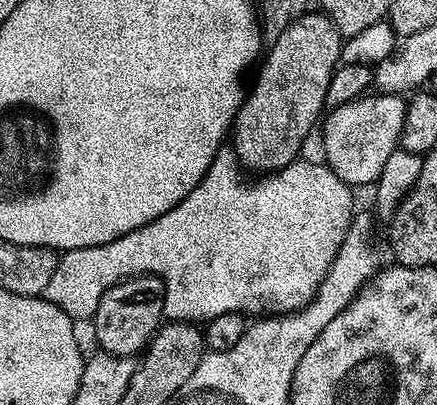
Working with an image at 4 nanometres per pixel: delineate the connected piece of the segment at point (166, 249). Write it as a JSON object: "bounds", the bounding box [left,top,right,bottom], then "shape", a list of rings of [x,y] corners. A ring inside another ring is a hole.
{"bounds":[42,148,353,324],"shape":[[[224,148],[219,150],[213,160],[213,164],[205,172],[203,179],[197,184],[197,188],[193,188],[193,192],[189,192],[189,196],[185,196],[185,200],[181,200],[176,206],[169,208],[169,212],[157,216],[157,220],[153,220],[149,224],[145,224],[141,228],[137,228],[112,242],[106,242],[100,246],[86,246],[80,250],[66,251],[59,259],[57,272],[53,272],[49,284],[45,284],[45,292],[42,297],[46,298],[48,302],[57,304],[57,308],[64,310],[73,320],[80,320],[79,318],[94,319],[101,296],[105,296],[105,292],[109,292],[109,288],[113,288],[117,283],[142,275],[144,273],[143,250],[152,250],[150,273],[158,276],[163,283],[163,312],[172,322],[203,324],[210,319],[221,316],[225,312],[233,312],[244,316],[274,316],[277,314],[296,313],[302,306],[308,306],[313,300],[317,288],[325,280],[329,268],[335,262],[339,245],[343,242],[347,229],[351,227],[351,215],[353,213],[352,187],[344,184],[322,161],[303,161],[290,162],[285,168],[276,170],[274,174],[259,176],[251,180],[255,182],[246,182],[243,179],[245,174],[240,167],[239,157],[236,156],[234,149]]]}

